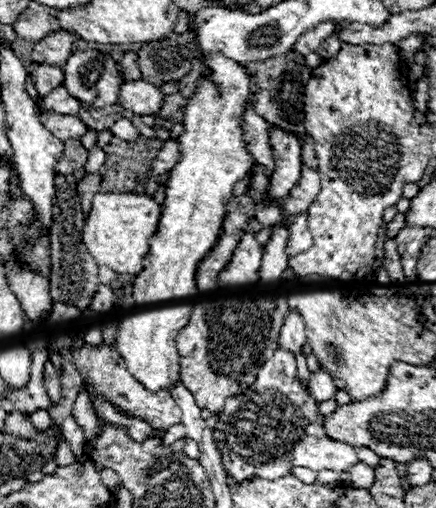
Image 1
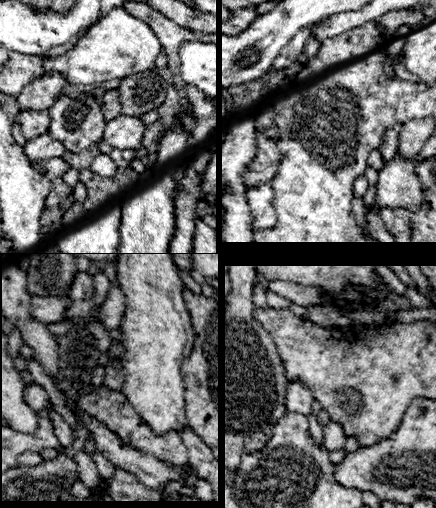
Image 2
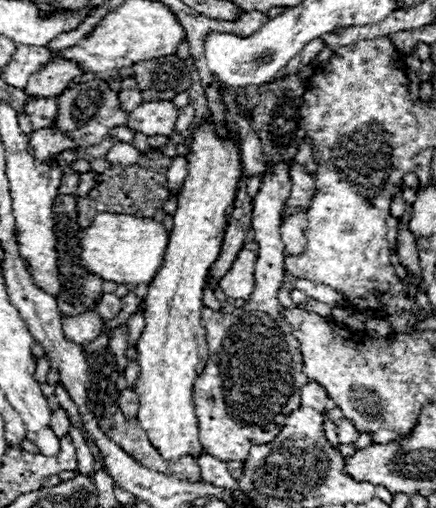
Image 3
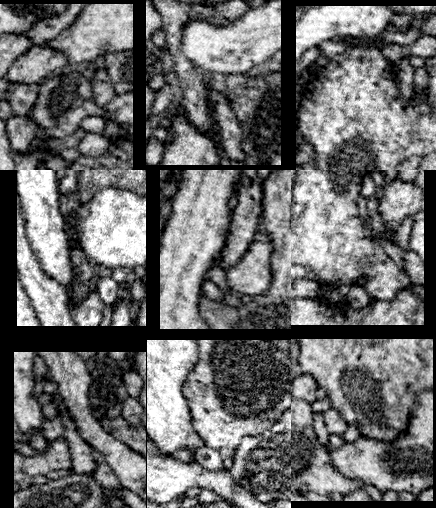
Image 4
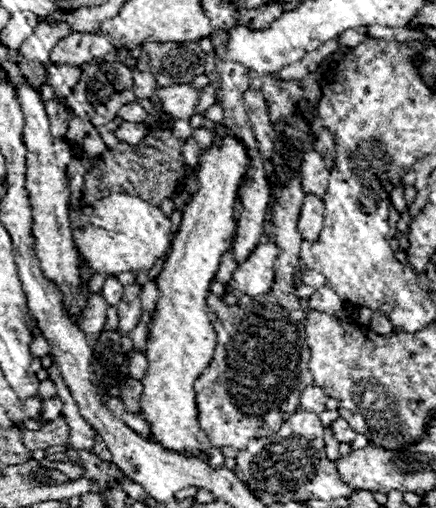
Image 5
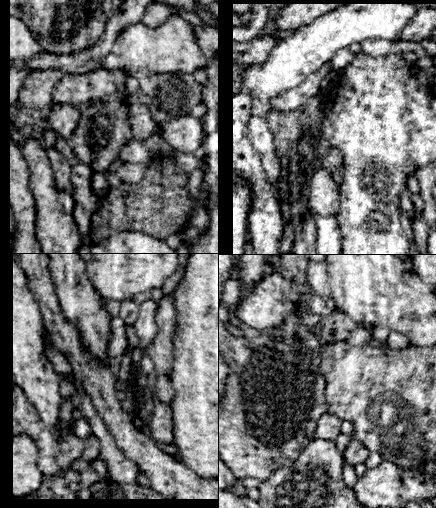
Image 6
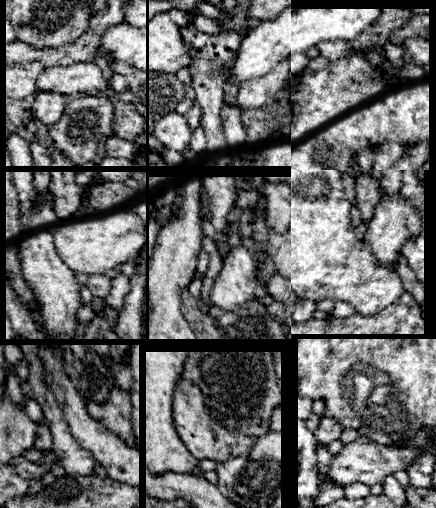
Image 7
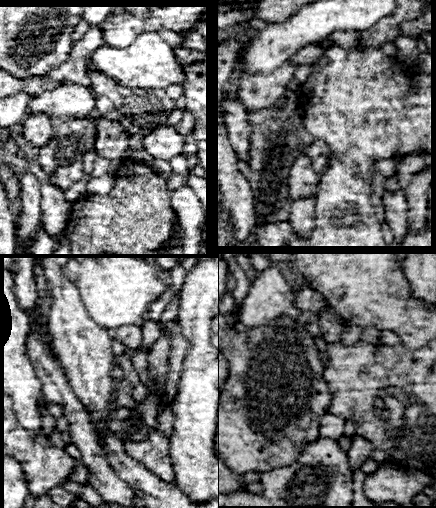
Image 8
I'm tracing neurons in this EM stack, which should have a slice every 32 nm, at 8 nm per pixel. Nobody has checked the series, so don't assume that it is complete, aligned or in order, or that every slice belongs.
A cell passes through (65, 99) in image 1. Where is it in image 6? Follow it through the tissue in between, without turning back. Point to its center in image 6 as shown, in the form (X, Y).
(60, 165)

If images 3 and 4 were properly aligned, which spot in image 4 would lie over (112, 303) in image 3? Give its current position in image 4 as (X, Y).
(111, 288)

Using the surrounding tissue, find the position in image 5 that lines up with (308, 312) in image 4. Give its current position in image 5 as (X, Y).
(330, 325)

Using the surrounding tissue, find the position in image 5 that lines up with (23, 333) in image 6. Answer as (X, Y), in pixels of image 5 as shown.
(0, 294)

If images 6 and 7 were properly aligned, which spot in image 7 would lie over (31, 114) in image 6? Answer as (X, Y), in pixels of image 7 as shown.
(13, 103)

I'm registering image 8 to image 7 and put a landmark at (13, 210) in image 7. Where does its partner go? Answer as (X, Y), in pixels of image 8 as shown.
(6, 232)

